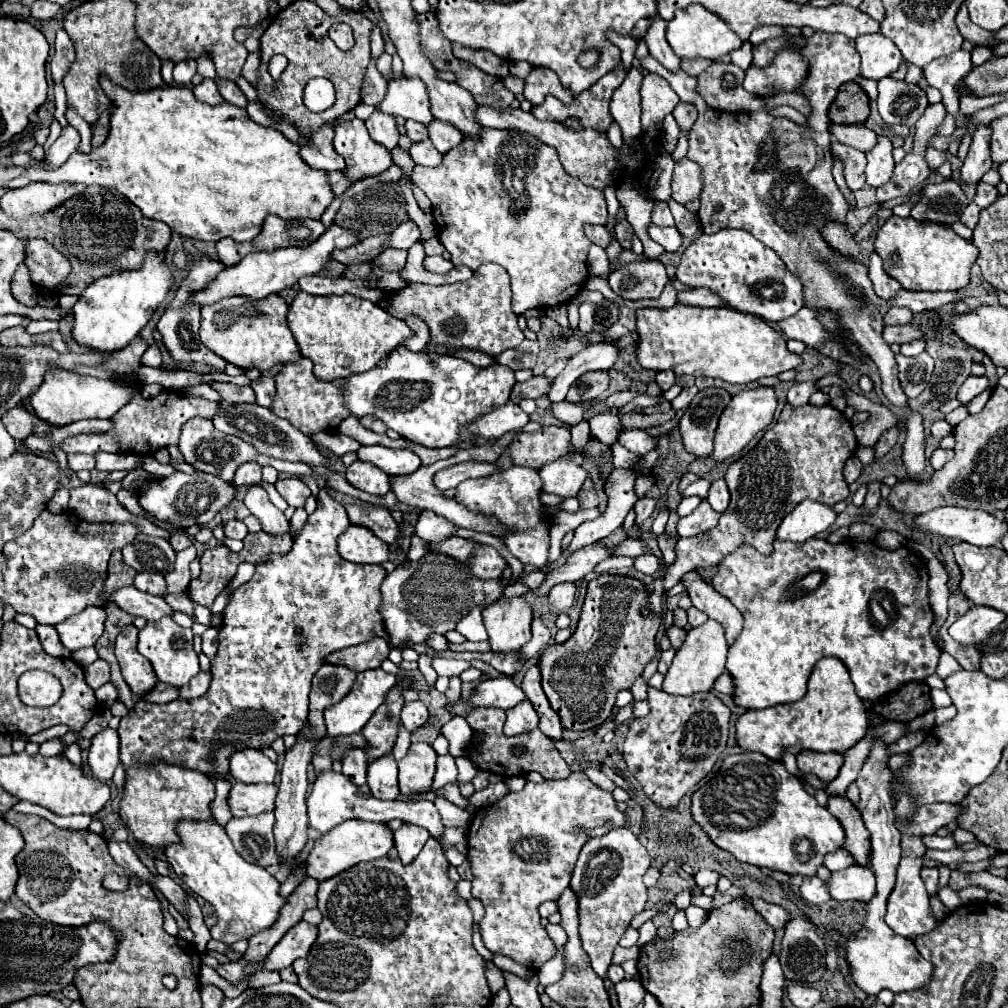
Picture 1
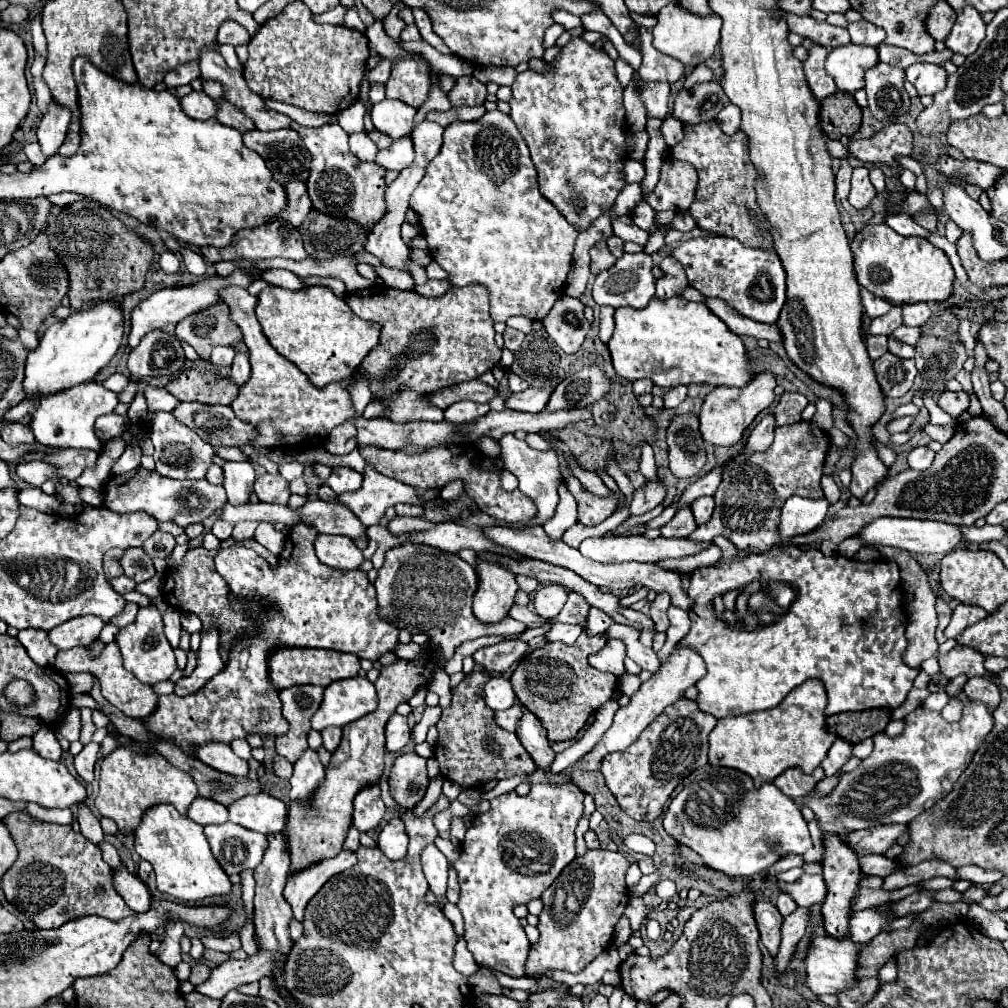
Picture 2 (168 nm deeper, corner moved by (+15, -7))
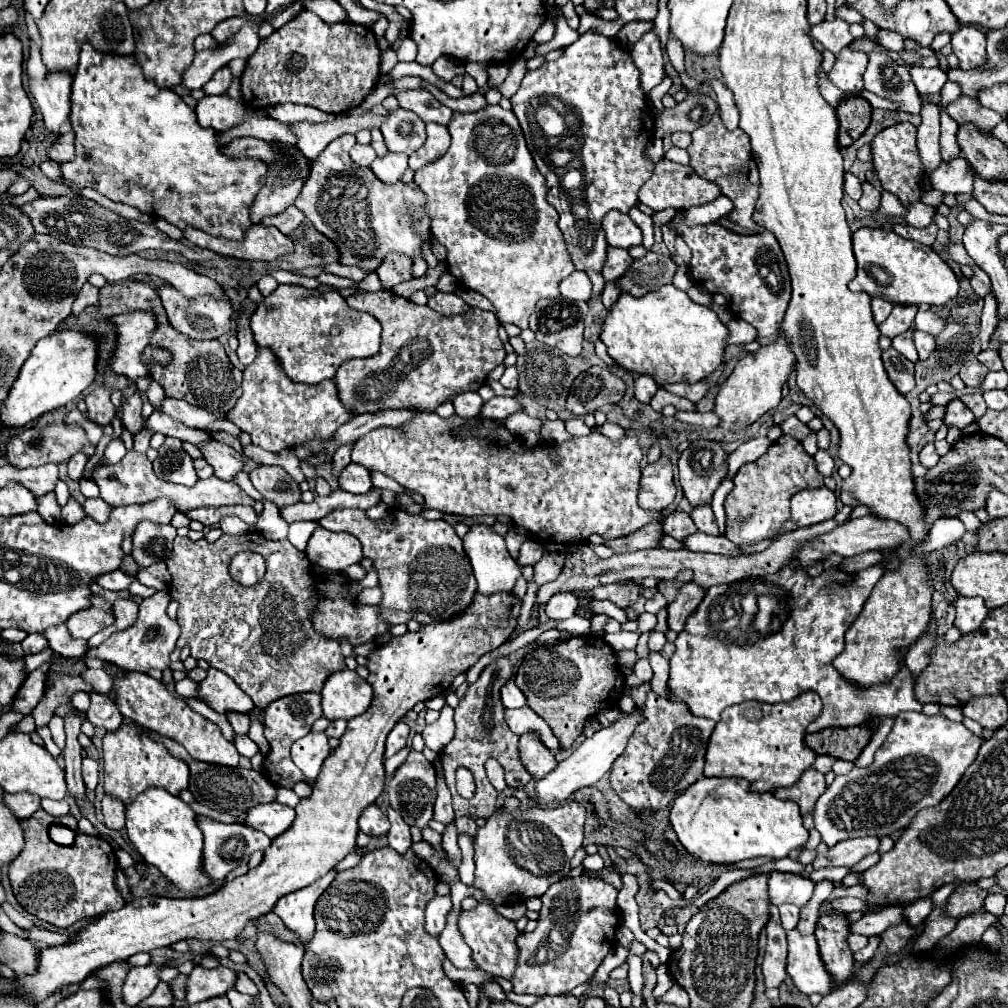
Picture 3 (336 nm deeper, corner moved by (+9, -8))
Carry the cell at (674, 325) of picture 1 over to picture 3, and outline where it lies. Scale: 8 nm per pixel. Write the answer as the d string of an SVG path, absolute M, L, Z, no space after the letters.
M663 285L643 297L621 293L603 321L599 339L619 367L649 375L663 387L667 383L695 383L709 377L723 363L727 335L727 327L709 307L693 303L685 291L673 285Z

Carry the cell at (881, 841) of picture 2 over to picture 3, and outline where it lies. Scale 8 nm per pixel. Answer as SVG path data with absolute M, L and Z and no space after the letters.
M863 837L863 839L845 839L843 843L837 843L831 847L825 855L817 855L813 861L813 869L823 867L851 867L863 857L875 853L879 847L877 837Z

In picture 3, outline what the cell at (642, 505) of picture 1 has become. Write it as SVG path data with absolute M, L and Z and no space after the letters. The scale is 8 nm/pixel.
M661 455L659 461L649 463L641 473L641 489L639 489L639 505L643 509L663 511L675 499L675 483L671 471L671 459Z

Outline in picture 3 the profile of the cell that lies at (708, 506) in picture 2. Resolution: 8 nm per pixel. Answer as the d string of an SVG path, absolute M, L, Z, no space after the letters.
M711 505L693 509L693 511L691 511L691 519L693 519L693 523L697 525L699 531L703 531L703 533L707 533L707 535L719 535L719 527L717 527L717 523L715 523L715 515L713 515Z

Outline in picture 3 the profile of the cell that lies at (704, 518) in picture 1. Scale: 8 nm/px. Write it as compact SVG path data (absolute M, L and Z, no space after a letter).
M675 511L675 513L667 515L665 521L663 521L663 533L671 535L671 537L675 537L679 541L685 541L695 531L697 531L697 527L691 521L689 513L683 513L683 511Z

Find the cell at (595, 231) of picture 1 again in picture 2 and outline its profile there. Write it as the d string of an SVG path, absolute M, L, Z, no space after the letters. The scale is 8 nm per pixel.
M597 242L593 248L591 248L591 272L593 274L599 274L601 270L605 268L611 268L615 264L615 256L607 250L605 242Z

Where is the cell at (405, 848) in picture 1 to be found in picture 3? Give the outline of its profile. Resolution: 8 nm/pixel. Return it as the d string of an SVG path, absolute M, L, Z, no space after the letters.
M387 809L387 817L391 821L391 829L387 833L389 847L393 847L397 853L407 853L411 847L411 835L409 835L409 825L403 821L403 817L395 809Z

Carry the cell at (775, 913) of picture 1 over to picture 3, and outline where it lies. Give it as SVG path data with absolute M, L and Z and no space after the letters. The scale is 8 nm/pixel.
M773 905L769 921L767 921L765 959L763 959L763 965L761 965L767 989L779 987L787 979L785 959L787 959L787 939L785 939L785 931L783 931L783 927L779 923L779 911Z

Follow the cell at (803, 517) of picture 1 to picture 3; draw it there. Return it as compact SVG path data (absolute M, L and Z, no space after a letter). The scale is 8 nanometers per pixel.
M827 487L803 489L791 499L791 519L799 527L809 527L835 517L835 493Z

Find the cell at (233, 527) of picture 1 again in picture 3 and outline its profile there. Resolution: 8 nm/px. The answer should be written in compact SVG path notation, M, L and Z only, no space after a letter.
M223 517L219 525L227 535L245 535L249 531L249 525L243 523L239 517Z

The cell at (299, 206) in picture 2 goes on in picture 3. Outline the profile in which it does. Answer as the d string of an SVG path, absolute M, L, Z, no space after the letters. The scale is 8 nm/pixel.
M291 205L291 207L287 207L287 211L283 211L281 215L273 215L273 217L267 217L267 219L261 219L261 223L263 225L275 225L281 233L285 233L285 235L289 235L301 221L303 221L303 213L301 211L297 211L297 207L295 205Z

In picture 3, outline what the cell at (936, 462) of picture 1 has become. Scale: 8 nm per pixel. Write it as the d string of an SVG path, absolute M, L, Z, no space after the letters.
M927 443L923 449L921 449L921 453L919 453L919 459L921 459L921 465L923 467L935 467L937 465L937 461L939 461L939 455L937 455L937 451L935 451L935 445L933 443Z

